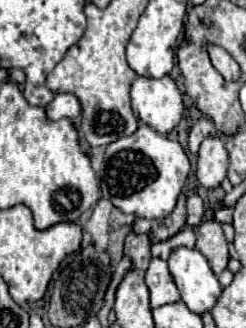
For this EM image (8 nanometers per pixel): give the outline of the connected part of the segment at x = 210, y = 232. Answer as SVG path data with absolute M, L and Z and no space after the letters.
M203 221L199 225L195 249L207 257L215 275L219 275L227 267L227 261L229 261L227 239L217 221Z

